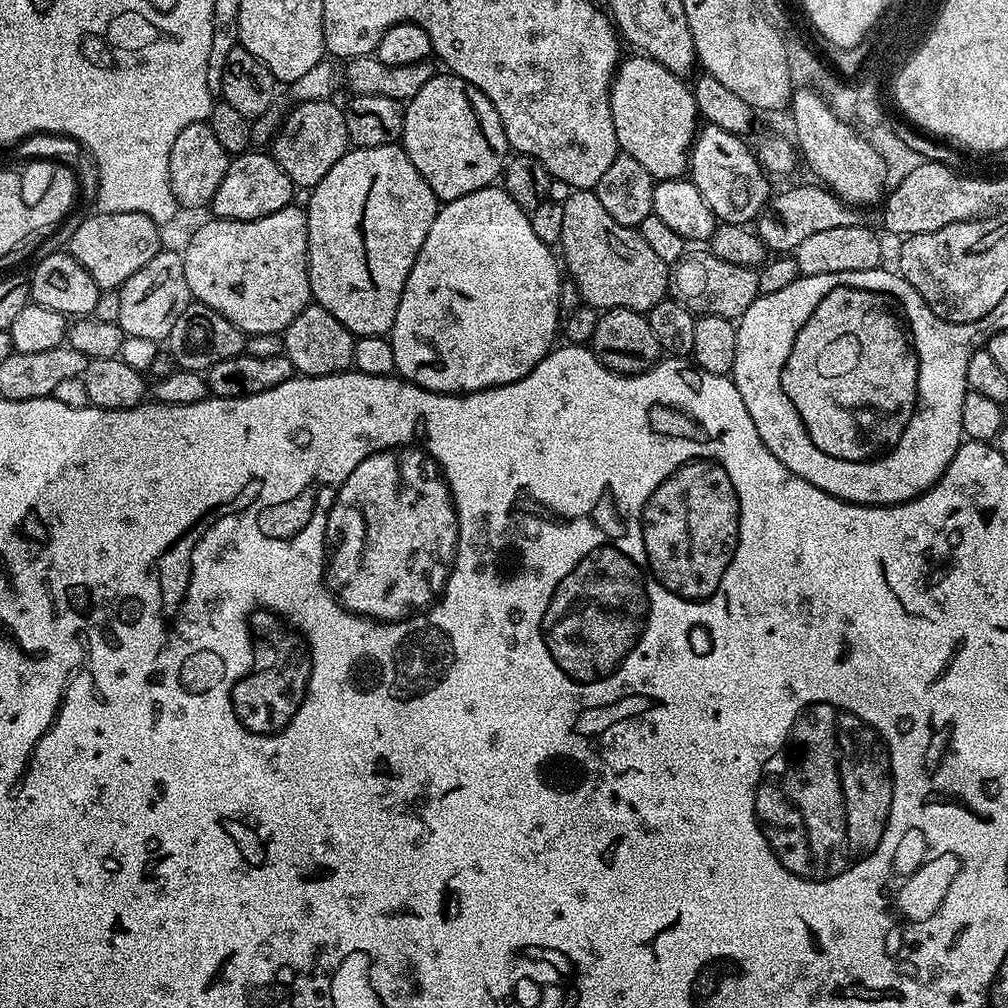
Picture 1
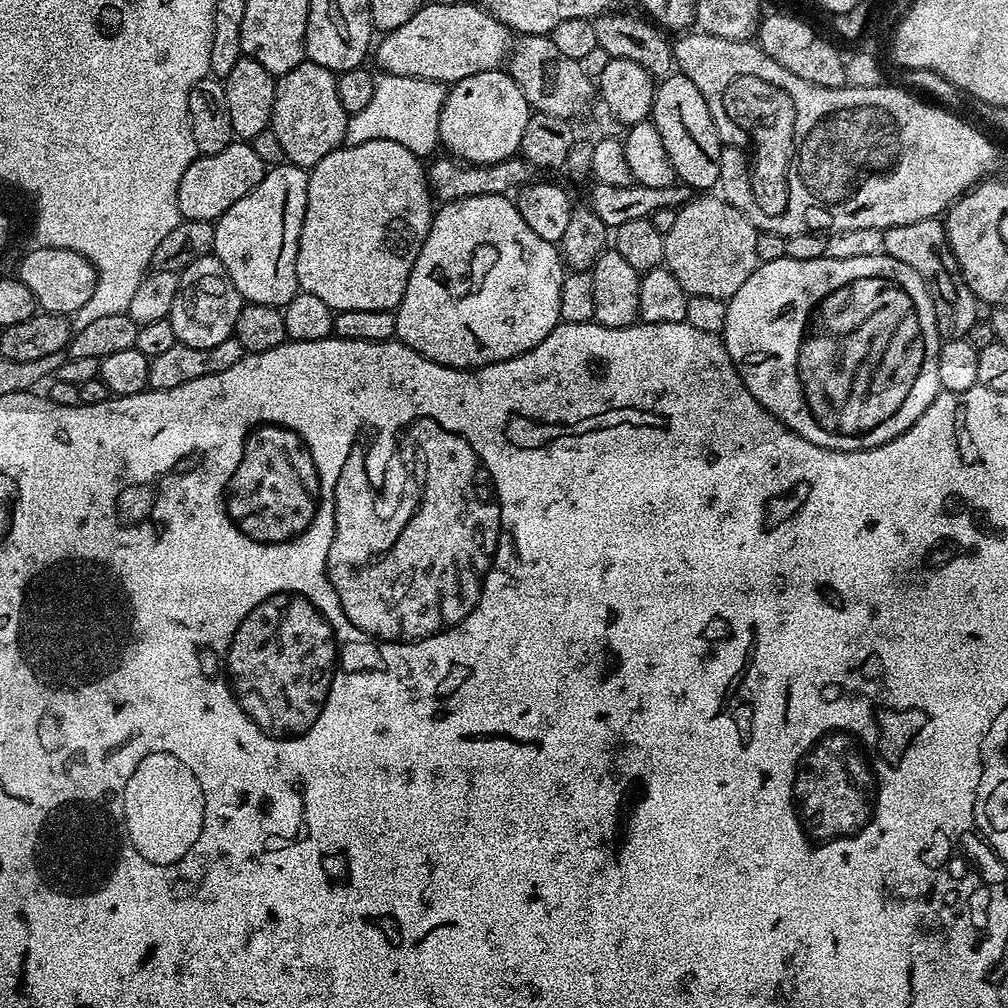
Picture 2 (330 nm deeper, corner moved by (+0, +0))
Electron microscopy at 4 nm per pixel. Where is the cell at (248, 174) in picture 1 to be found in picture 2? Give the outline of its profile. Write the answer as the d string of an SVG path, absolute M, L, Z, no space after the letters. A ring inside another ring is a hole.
M233 142L226 150L218 150L218 154L209 156L197 155L196 160L182 174L182 182L178 186L178 206L181 217L185 220L205 220L215 222L220 219L238 198L246 198L258 182L262 182L266 166L258 154L254 154L251 143Z

